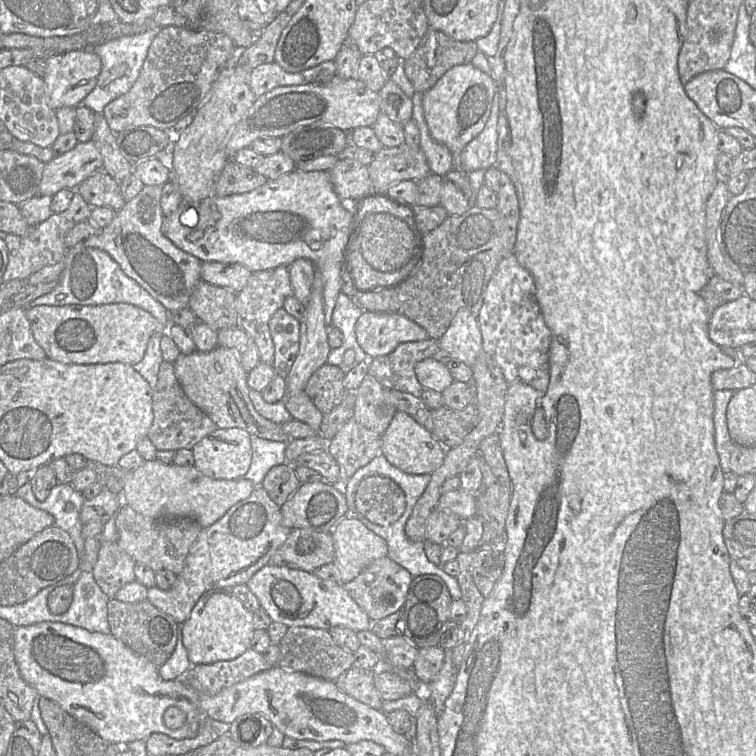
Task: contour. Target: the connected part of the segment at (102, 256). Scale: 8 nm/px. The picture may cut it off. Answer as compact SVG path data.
M83 242L68 249L65 268L58 285L49 293L39 296L29 307L52 305L102 305L112 303L129 303L140 307L153 315L161 324L169 326L169 314L166 307L157 301L146 289L134 279L127 276L119 264L105 251L86 246Z

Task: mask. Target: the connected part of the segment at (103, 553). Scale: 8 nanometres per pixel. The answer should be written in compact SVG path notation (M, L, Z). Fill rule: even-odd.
M103 541L93 575L101 590L109 598L115 598L124 585L136 581L135 565L134 558L116 542Z

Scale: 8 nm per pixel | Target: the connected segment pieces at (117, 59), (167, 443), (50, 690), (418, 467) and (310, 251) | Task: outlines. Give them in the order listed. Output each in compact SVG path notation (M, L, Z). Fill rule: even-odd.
M151 27L141 33L121 36L92 47L91 49L100 57L102 67L96 86L83 99L81 105L103 115L104 107L109 102L128 92L139 77L148 49L158 30L157 27Z
M163 361L158 373L158 383L152 397L153 422L147 436L157 450L192 449L218 426L184 393L176 375L174 364Z
M44 621L28 626L15 627L14 630L14 654L22 678L32 687L34 687L40 697L48 698L56 702L63 710L88 726L93 732L98 734L104 740L120 745L122 748L130 742L136 740L146 740L153 733L163 733L174 739L194 738L198 734L200 720L203 714L200 707L199 694L182 677L173 680L164 680L159 674L159 668L150 661L135 653L126 646L121 640L116 639L112 634L103 634L100 632L90 632L82 627L66 624L63 622ZM176 706L186 714L185 724L178 729L171 729L164 723L164 712L168 707Z
M397 411L382 435L381 454L391 465L407 474L432 474L443 463L446 448L410 415Z
M293 171L268 180L264 185L246 193L225 197L211 195L197 202L182 202L172 214L164 217L161 231L178 248L197 257L202 262L238 263L252 273L289 266L298 258L309 259L323 279L324 316L326 325L332 326L332 312L341 292L343 256L352 234L353 210L335 193L329 171ZM194 207L199 215L195 228L183 225L181 214Z

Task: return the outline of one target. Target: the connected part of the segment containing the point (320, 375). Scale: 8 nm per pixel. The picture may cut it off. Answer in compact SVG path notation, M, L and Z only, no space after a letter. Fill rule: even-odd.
M325 363L309 378L303 392L323 415L330 413L341 403L346 393L345 375L338 366Z

